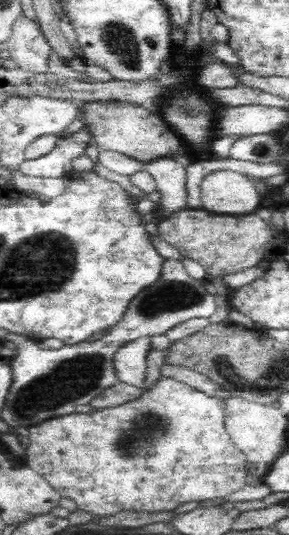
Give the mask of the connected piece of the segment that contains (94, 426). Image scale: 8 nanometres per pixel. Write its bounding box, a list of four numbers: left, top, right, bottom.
[25,376,251,515]

